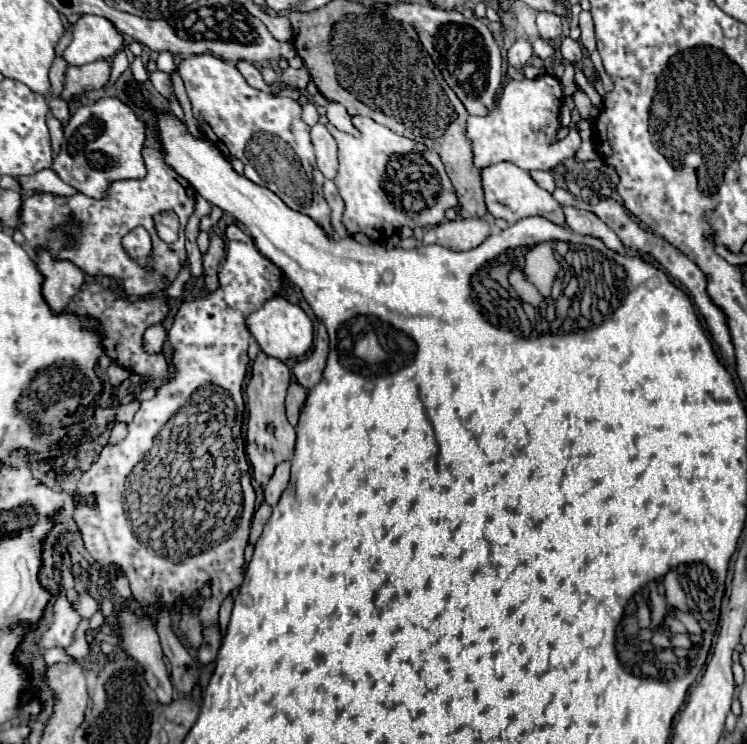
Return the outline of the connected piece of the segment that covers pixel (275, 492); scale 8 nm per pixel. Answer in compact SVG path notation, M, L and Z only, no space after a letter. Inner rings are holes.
M282 462L282 464L276 466L276 472L274 472L272 480L264 488L264 498L270 506L278 504L278 500L280 500L282 492L286 490L288 482L290 482L290 462Z

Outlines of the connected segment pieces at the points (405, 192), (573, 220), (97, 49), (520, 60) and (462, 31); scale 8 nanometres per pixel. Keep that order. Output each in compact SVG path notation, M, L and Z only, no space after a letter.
M352 118L356 134L340 132L328 124L328 130L338 142L340 168L334 178L338 192L346 204L342 224L350 236L364 234L374 242L386 242L402 226L440 224L444 212L458 204L450 178L444 172L444 164L438 152L404 138L386 126L364 118Z
M562 206L564 210L564 216L566 216L566 226L578 234L590 234L590 236L596 236L600 240L604 240L604 244L610 248L610 250L616 250L620 254L626 252L626 248L622 246L622 242L618 240L618 236L606 226L602 224L602 220L598 220L598 216L594 216L592 212L588 210L578 210L574 206L566 208Z
M82 14L74 24L72 42L64 52L70 66L82 66L94 60L114 58L126 48L124 36L104 16Z
M516 40L514 46L508 50L508 62L516 68L522 68L530 62L532 58L532 44L528 40Z
M408 2L390 4L384 12L402 22L412 24L412 28L420 36L422 46L432 56L436 68L442 72L448 86L462 100L468 114L486 116L494 110L496 90L502 84L502 56L492 32L480 18L466 18L458 10L444 10L438 6L422 6Z

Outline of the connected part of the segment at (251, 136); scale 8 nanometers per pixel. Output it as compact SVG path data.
M198 54L198 56L188 56L178 64L178 72L184 80L188 98L192 102L192 112L196 120L200 122L202 134L216 146L220 152L228 158L238 158L244 162L244 176L250 178L252 182L266 186L272 190L276 196L280 196L292 210L304 212L310 218L314 218L326 232L332 234L330 228L330 208L322 196L322 182L324 176L320 176L316 168L316 156L314 156L314 146L310 140L310 126L302 122L300 112L302 106L284 96L276 94L266 94L256 88L252 88L246 78L236 70L234 64L228 64L216 56L210 54Z

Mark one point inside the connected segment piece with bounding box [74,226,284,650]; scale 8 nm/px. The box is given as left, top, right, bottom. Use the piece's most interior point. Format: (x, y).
(174, 503)

